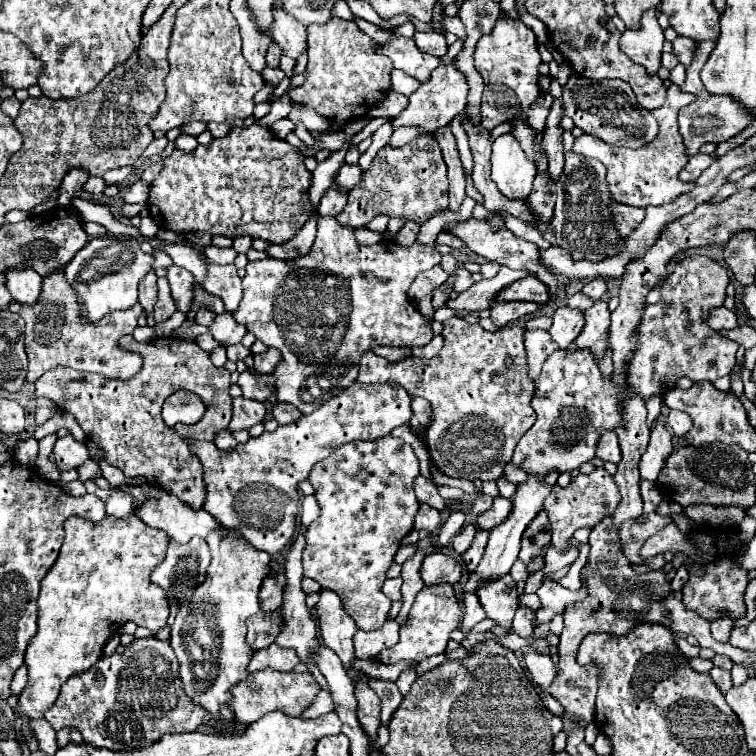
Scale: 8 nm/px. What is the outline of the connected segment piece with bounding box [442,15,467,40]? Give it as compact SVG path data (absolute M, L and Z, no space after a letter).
M458 15L451 18L449 21L447 21L447 18L445 16L444 21L442 21L442 26L444 26L444 28L446 28L447 31L455 34L456 36L458 36L463 40L467 38L465 27L463 23L460 21L460 18Z

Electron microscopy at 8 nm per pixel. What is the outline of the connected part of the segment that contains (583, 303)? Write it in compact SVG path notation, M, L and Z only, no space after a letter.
M582 292L574 294L574 296L568 300L568 306L570 306L570 308L582 308L582 310L586 310L586 308L592 306L592 304L594 304L594 300L590 300L590 296L586 296L586 294L582 294Z

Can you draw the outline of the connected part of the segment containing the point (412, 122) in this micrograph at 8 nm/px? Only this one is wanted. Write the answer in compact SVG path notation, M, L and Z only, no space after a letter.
M454 62L438 66L434 70L434 76L430 76L426 84L420 84L420 88L412 96L408 96L408 106L392 120L392 126L394 128L416 126L420 132L436 132L438 128L446 126L454 116L464 112L466 96L468 96L466 76L454 68Z

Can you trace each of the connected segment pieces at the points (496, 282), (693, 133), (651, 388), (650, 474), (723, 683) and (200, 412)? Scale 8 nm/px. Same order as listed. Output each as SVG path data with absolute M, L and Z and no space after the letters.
M502 266L500 272L494 278L480 280L480 282L472 284L466 292L458 294L454 300L448 300L446 306L452 308L458 318L466 318L470 312L480 312L484 308L490 308L492 298L502 288L506 288L508 284L512 284L512 282L524 278L524 276L530 276L530 272L526 272L526 270L510 270L510 268Z
M694 40L694 44L698 44L698 52L694 52L694 64L690 64L690 68L686 68L686 82L680 88L682 88L682 92L692 92L696 96L696 100L678 112L680 134L684 138L684 146L686 146L688 156L698 154L698 148L706 140L730 140L734 136L732 124L736 124L736 134L740 134L750 124L750 112L742 112L742 104L734 104L734 100L730 100L730 96L726 96L726 94L716 96L716 94L706 92L706 88L700 80L700 70L704 68L706 60L710 58L710 52L714 50L716 40L710 40L710 42Z
M688 256L676 264L674 272L660 284L662 302L648 304L644 308L638 328L638 348L628 364L630 392L648 400L650 396L666 392L664 382L678 382L684 376L694 382L712 382L732 372L736 366L738 344L722 338L706 324L710 308L722 306L726 298L726 284L726 268L708 256Z
M658 420L658 424L654 424L654 428L650 432L648 448L642 454L642 460L638 462L640 478L656 482L656 478L664 466L664 460L668 458L670 452L672 452L672 436L670 436L668 428L664 426L664 422Z
M712 668L710 670L710 676L712 676L712 680L716 682L716 686L726 694L728 692L728 688L732 688L732 678L730 678L730 672L726 672L726 670L722 670L722 668Z
M180 390L172 394L162 408L162 418L168 428L174 428L176 424L196 424L204 416L204 402L186 390Z

